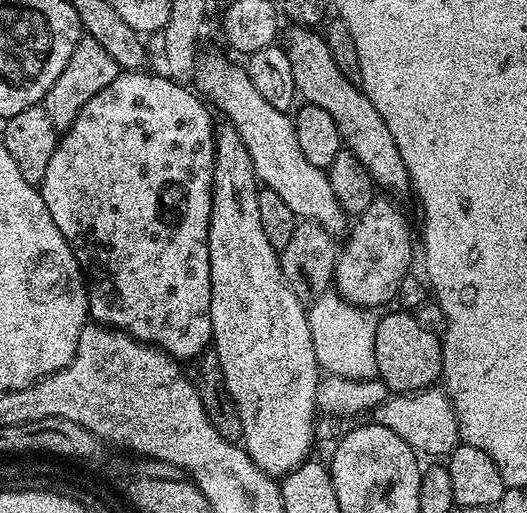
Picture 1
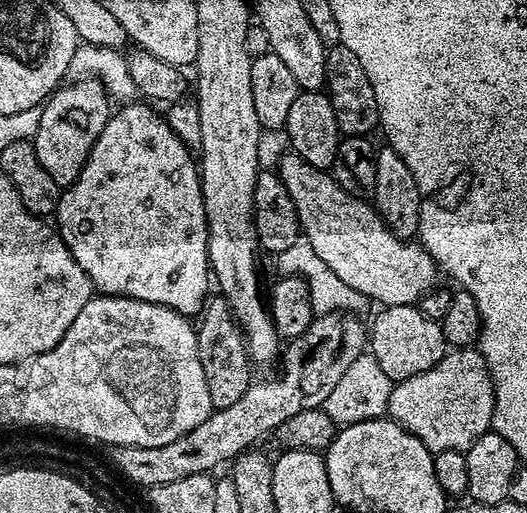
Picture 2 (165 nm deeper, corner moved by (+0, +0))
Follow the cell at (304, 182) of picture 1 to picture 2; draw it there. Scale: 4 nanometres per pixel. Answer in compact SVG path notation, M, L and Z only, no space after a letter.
M285 151L278 175L294 198L303 239L314 246L314 254L369 302L380 306L416 304L436 284L438 269L430 254L416 242L395 236L367 199L352 196L325 169L315 168L296 152Z

